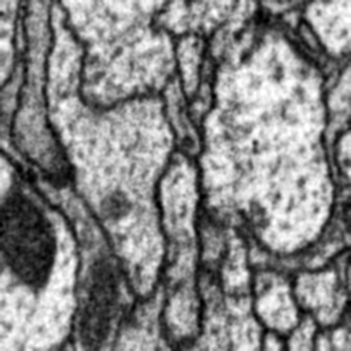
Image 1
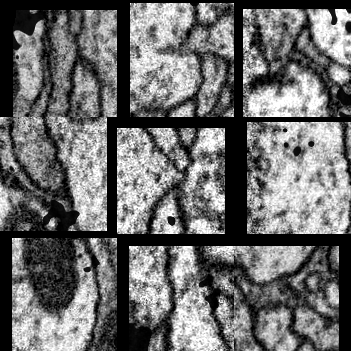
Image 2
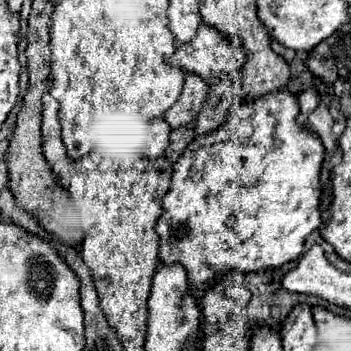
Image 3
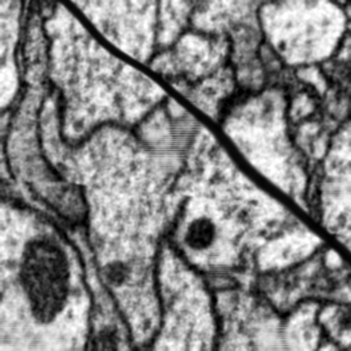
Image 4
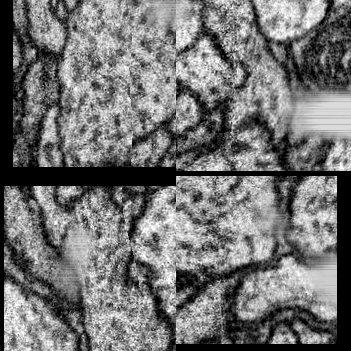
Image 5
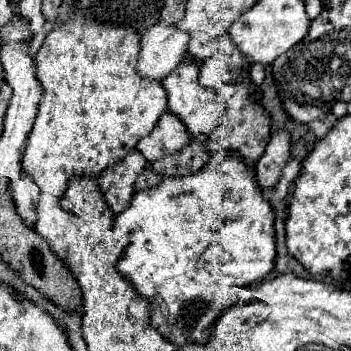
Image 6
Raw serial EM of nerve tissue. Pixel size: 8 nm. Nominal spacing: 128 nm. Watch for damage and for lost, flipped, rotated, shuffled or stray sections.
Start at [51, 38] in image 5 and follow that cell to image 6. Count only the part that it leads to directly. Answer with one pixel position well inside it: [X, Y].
[15, 43]

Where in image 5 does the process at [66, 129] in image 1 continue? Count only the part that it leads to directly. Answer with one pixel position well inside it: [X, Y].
[97, 240]

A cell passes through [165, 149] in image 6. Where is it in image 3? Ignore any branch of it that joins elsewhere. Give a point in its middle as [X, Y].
[194, 96]

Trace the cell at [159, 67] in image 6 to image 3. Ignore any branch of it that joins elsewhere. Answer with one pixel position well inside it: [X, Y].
[185, 16]

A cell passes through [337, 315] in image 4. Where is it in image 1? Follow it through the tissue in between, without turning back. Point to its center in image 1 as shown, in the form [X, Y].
[324, 295]

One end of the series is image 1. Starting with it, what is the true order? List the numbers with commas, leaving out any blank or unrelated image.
1, 2, 4, 3, 5, 6

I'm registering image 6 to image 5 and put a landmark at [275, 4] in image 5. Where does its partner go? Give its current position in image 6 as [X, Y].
[263, 21]

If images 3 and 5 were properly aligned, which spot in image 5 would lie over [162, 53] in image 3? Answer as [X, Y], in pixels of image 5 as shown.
[170, 43]

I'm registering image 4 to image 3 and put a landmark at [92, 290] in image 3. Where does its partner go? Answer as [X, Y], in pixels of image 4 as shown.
[96, 297]

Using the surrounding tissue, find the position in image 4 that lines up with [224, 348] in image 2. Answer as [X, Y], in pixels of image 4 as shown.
[224, 329]

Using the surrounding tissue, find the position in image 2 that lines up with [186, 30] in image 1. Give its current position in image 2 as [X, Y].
[210, 36]

